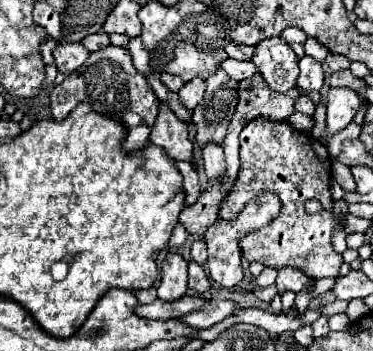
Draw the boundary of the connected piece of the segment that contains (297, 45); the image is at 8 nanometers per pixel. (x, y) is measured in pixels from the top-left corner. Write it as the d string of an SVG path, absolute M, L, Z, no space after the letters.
M286 28L282 32L282 38L290 44L290 48L296 52L298 58L304 56L304 42L306 42L306 32L300 32L300 28Z

